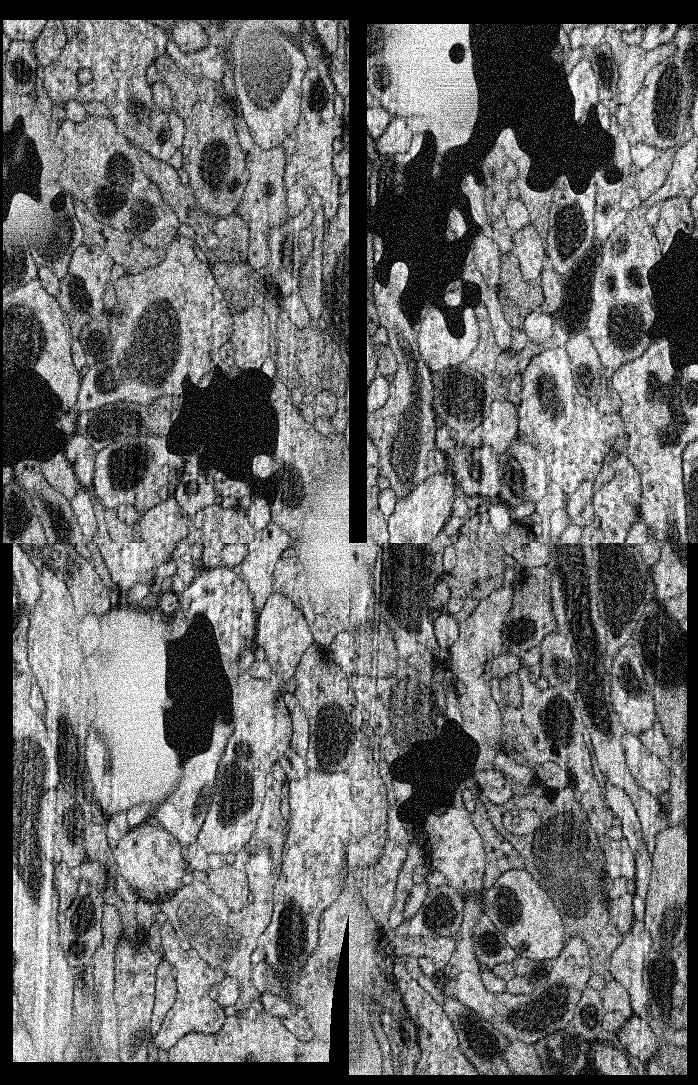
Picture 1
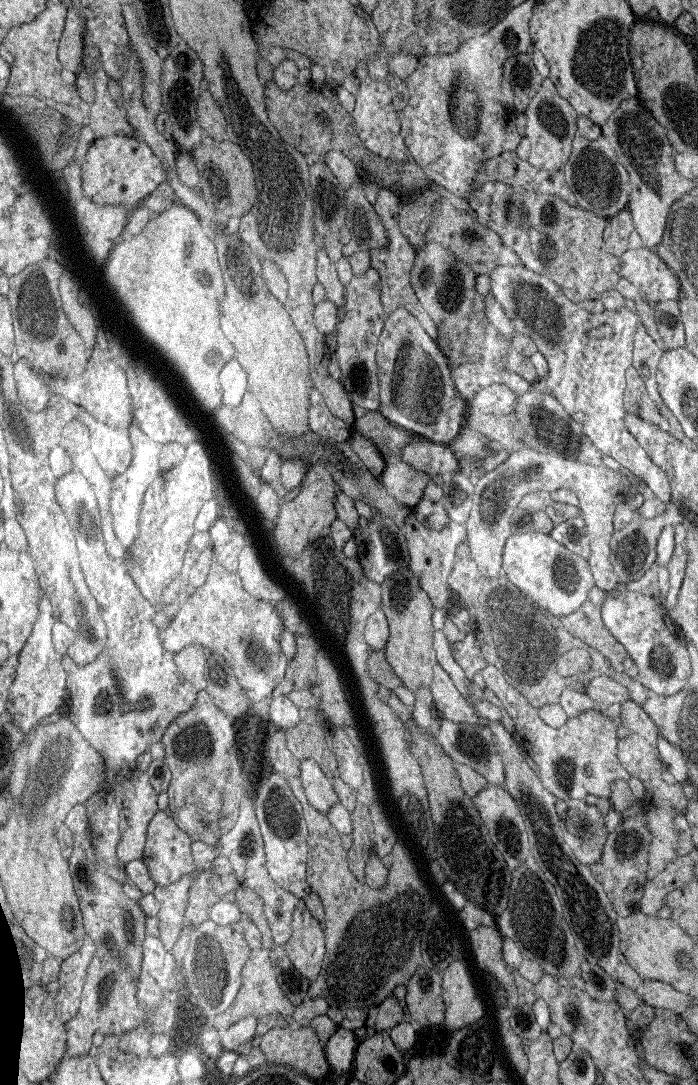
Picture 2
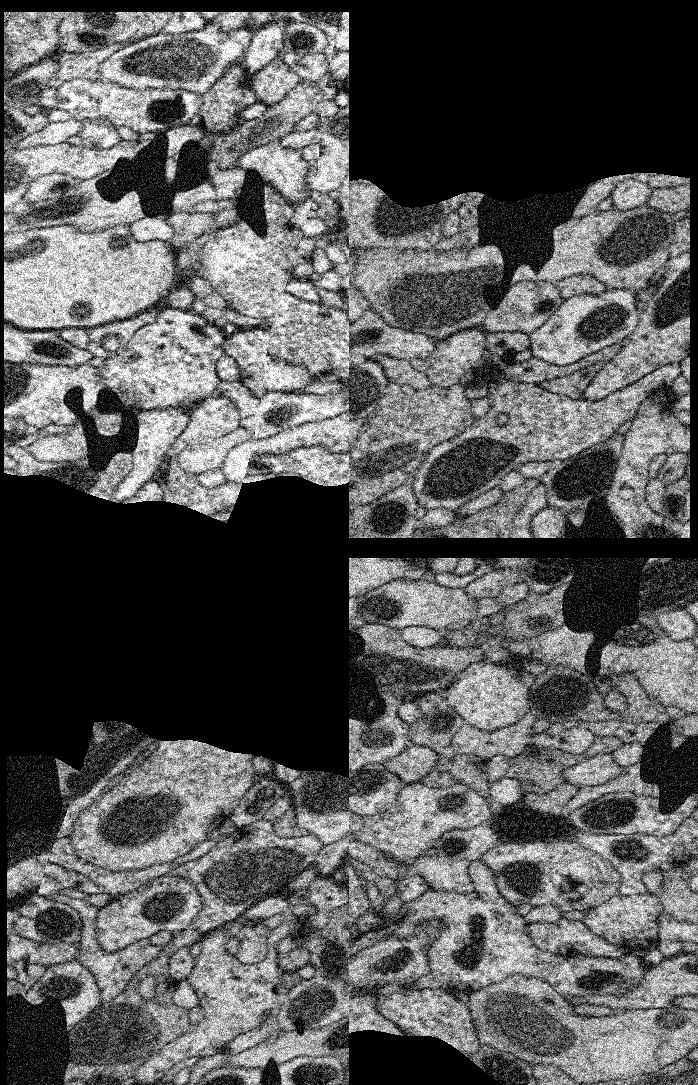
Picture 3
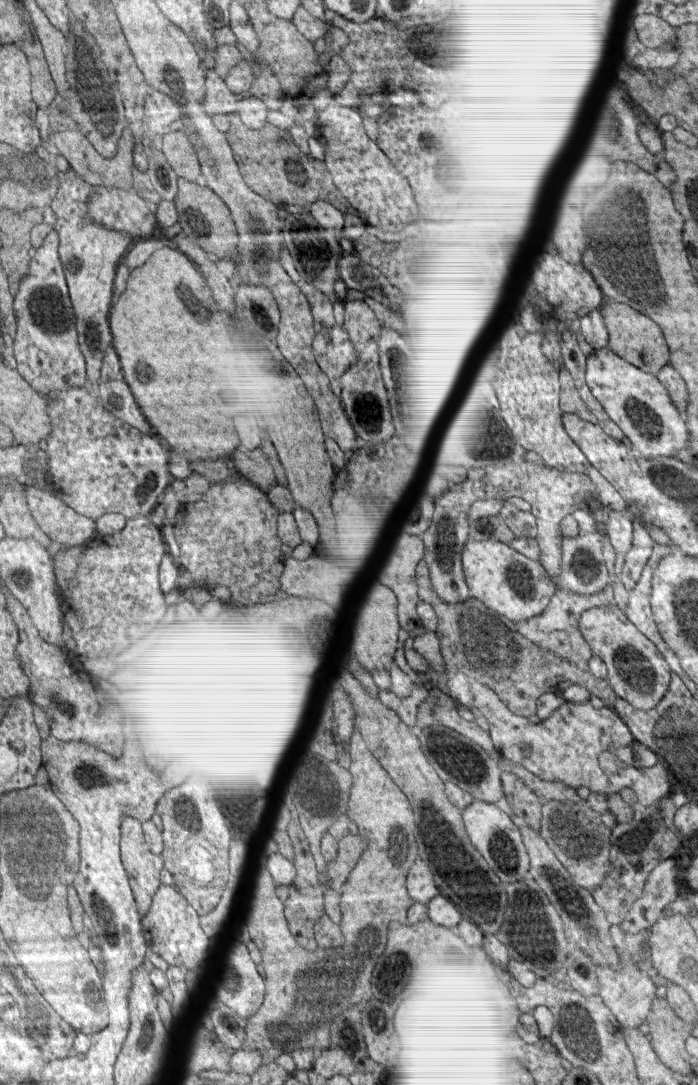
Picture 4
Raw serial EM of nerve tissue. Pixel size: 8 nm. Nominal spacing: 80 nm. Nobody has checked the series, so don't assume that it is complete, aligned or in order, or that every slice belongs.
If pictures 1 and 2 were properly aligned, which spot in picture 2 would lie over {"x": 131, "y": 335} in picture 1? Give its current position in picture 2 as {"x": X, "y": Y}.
{"x": 494, "y": 94}

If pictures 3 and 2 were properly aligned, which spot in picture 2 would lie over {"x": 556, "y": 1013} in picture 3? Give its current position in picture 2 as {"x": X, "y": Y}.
{"x": 54, "y": 806}

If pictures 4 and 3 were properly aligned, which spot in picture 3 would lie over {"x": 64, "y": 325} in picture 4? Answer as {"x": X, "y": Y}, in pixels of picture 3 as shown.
{"x": 22, "y": 372}

